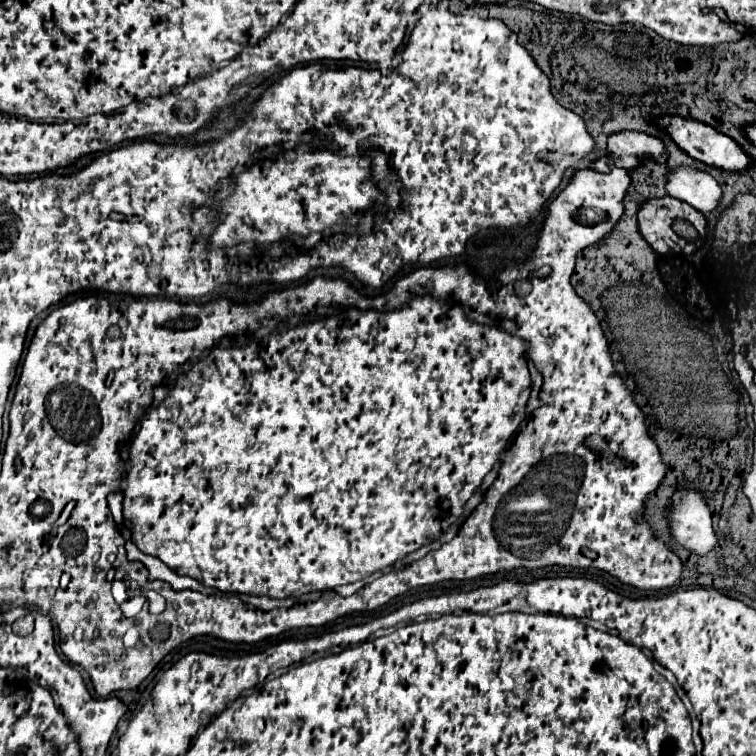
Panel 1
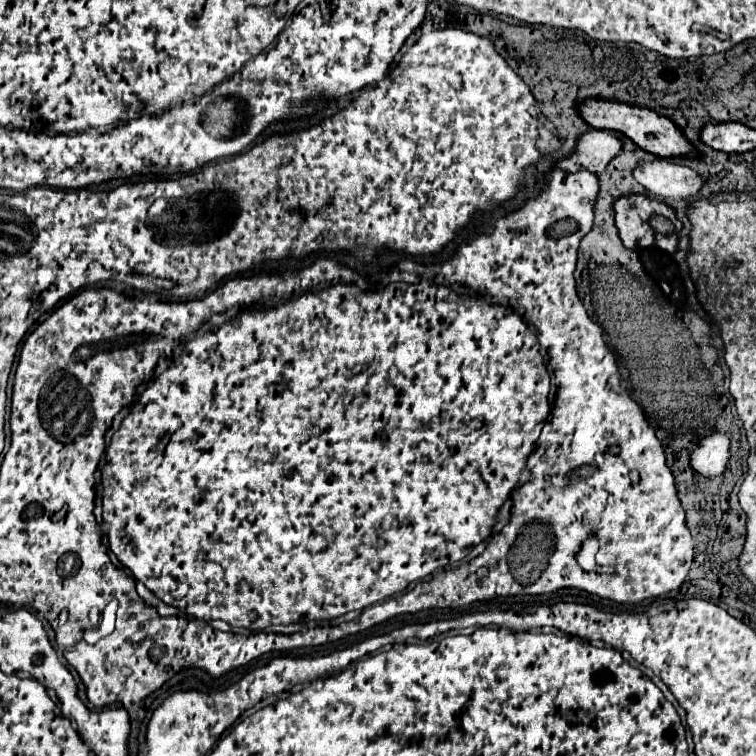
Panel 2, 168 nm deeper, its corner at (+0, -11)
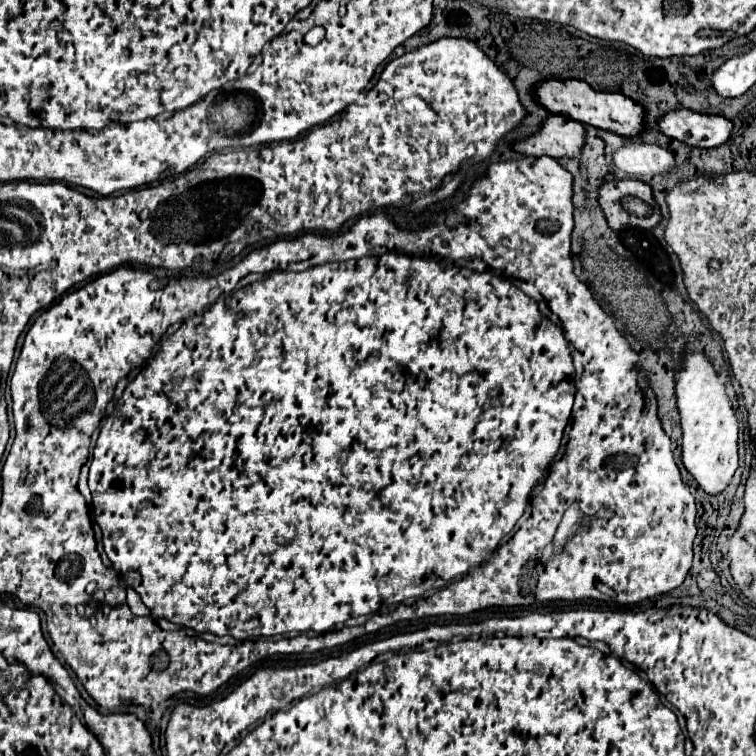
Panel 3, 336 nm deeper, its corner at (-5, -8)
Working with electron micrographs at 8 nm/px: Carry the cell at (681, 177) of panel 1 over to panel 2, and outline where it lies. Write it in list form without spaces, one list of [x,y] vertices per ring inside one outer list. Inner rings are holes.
[[[665,157],[639,163],[633,169],[633,177],[651,195],[671,199],[691,199],[699,193],[703,183],[693,169]]]

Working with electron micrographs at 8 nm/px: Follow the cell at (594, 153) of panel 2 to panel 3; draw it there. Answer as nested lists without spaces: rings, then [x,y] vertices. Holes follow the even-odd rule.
[[[550,116],[546,120],[546,124],[542,126],[542,130],[536,134],[536,136],[530,136],[526,140],[520,140],[516,142],[516,150],[526,154],[526,156],[552,156],[552,158],[578,158],[582,156],[582,148],[586,146],[586,138],[588,138],[588,132],[586,132],[586,126],[578,120],[566,120],[566,116]]]

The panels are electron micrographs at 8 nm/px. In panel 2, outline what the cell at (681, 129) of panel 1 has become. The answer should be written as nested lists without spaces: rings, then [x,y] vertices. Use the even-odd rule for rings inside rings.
[[[583,99],[581,103],[577,103],[577,111],[581,111],[581,119],[585,119],[585,123],[589,123],[593,129],[611,129],[611,131],[623,133],[647,153],[653,153],[659,157],[679,157],[679,155],[695,157],[697,155],[693,145],[683,137],[681,129],[673,125],[671,119],[667,119],[665,115],[657,115],[651,109],[643,109],[629,103],[617,103],[609,99]]]

